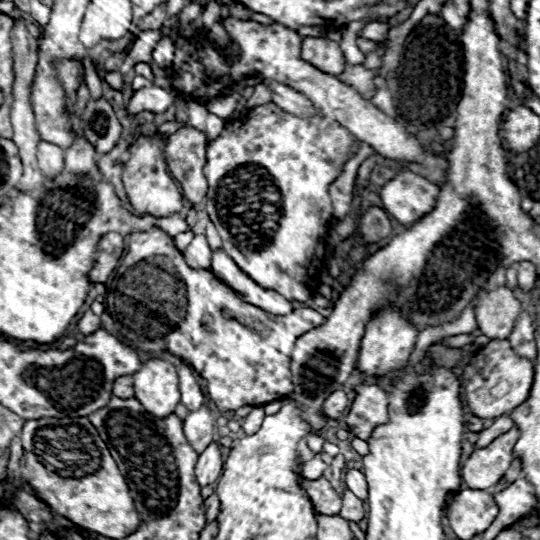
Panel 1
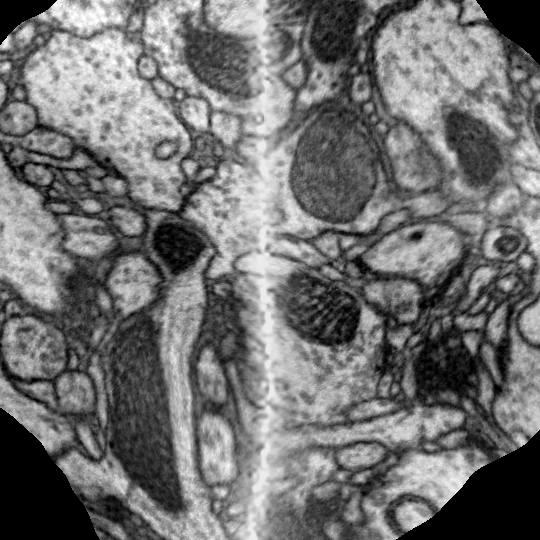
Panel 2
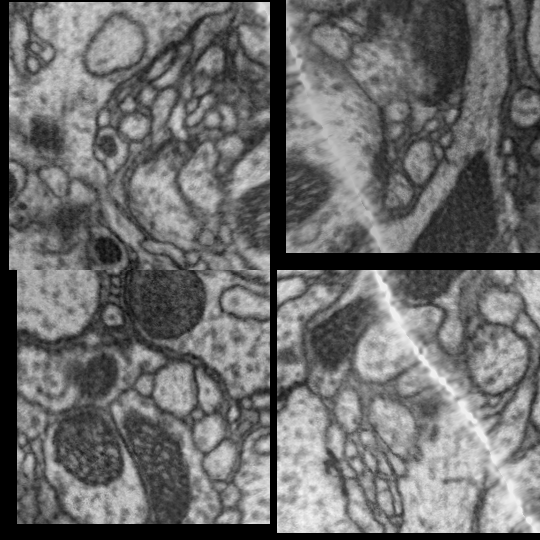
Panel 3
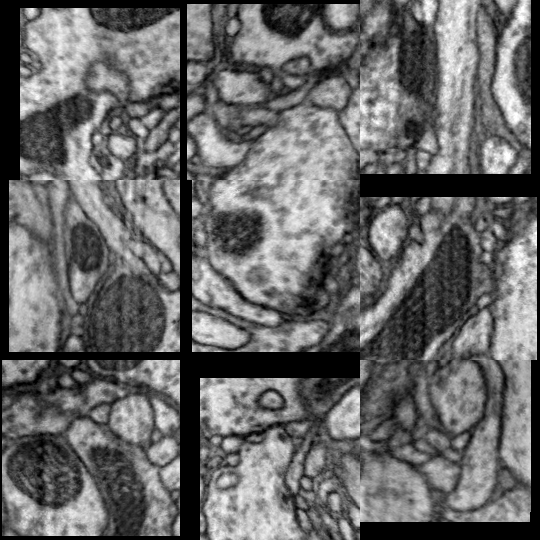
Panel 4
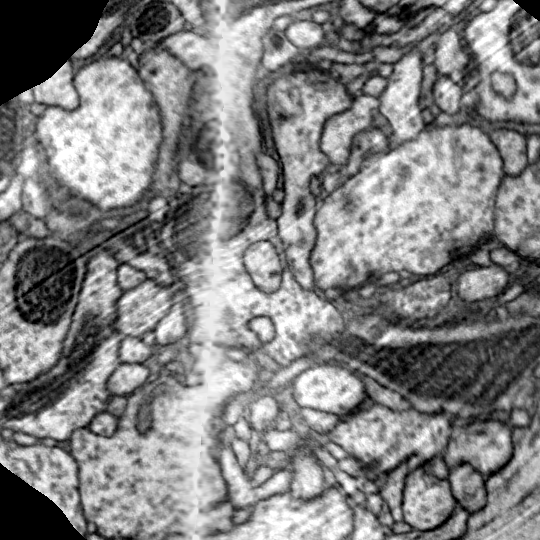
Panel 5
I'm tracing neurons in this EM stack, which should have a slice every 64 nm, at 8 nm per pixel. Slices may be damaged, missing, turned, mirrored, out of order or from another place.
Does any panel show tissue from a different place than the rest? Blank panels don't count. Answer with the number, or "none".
none

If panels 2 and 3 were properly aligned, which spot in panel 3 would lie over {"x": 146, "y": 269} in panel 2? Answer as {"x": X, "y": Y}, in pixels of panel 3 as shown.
{"x": 368, "y": 341}

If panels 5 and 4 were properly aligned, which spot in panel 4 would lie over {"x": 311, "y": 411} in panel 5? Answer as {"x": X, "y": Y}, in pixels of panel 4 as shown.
{"x": 350, "y": 443}

